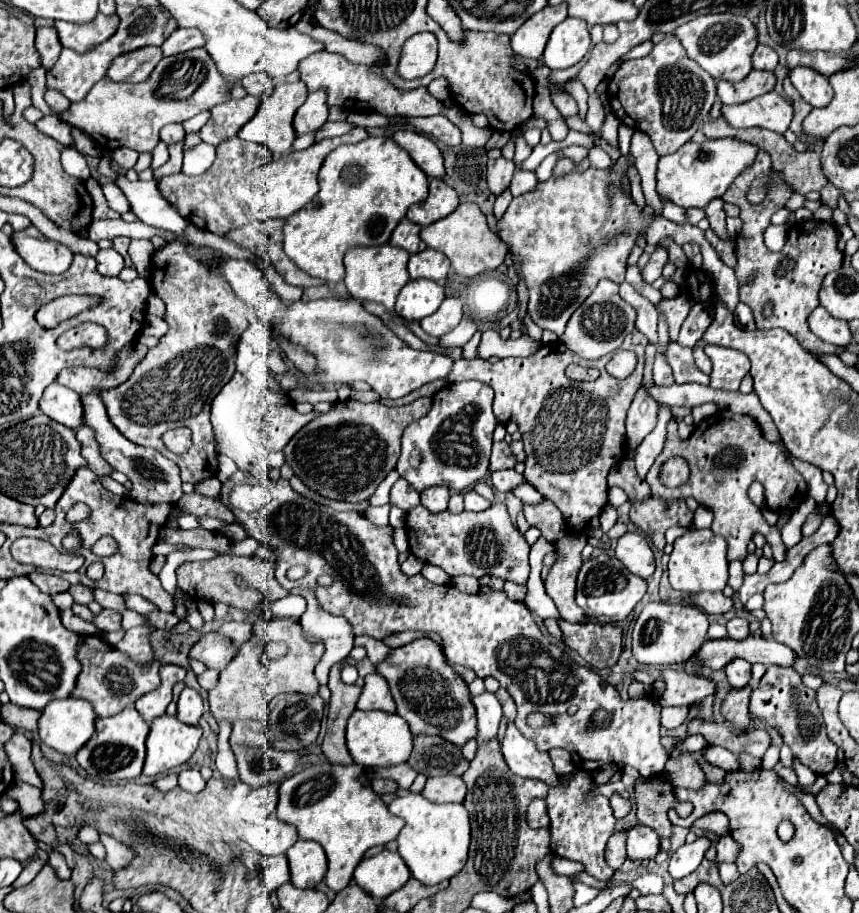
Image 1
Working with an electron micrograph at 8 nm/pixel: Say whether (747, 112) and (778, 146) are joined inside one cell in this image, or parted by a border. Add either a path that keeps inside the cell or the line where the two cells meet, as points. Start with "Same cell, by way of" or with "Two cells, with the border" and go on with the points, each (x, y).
Two cells, with the border (721, 116), (728, 122), (728, 125), (731, 125), (736, 129), (761, 127), (764, 129), (769, 129), (770, 131), (775, 131), (776, 133), (784, 134)

